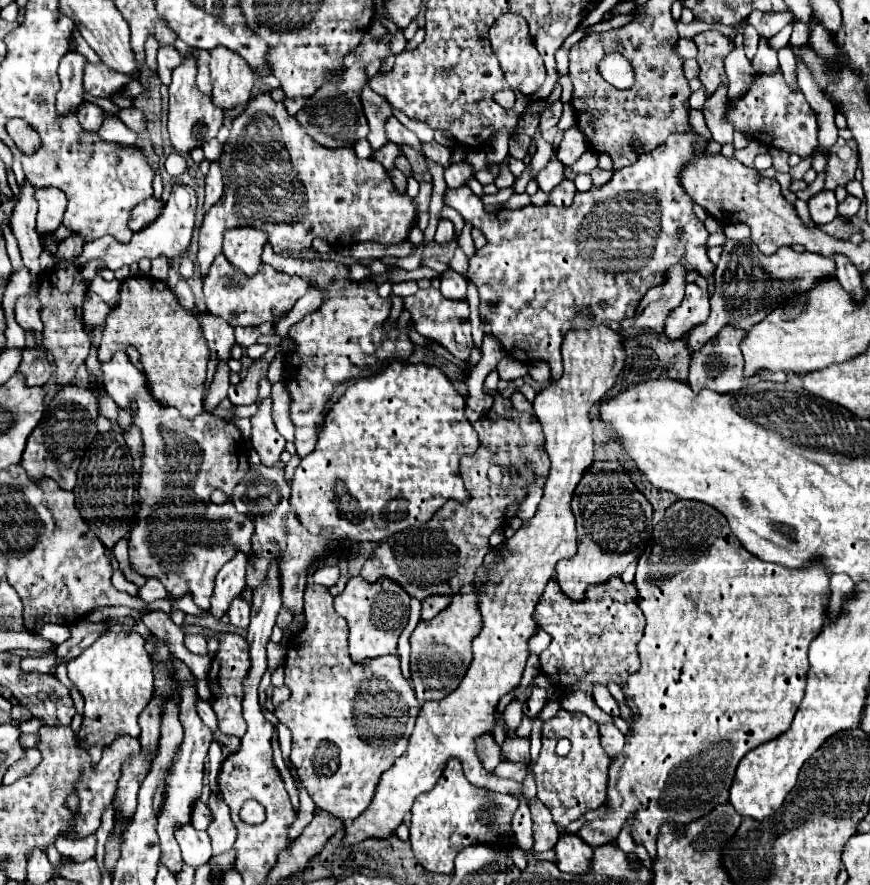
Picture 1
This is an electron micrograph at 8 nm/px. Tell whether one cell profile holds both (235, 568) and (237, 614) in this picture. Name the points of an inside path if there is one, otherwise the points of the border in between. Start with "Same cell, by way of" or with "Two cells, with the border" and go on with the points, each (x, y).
Two cells, with the border (227, 613), (228, 607), (231, 605), (232, 599), (236, 598), (236, 595), (239, 595), (241, 593)

